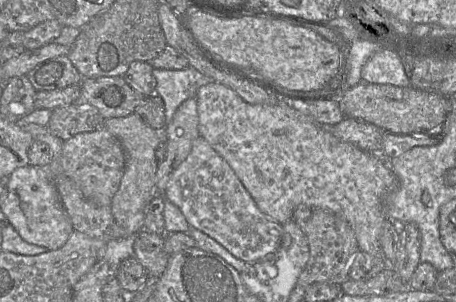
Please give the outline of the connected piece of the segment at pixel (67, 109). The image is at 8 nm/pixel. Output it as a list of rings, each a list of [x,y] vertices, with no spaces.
[[[73,103],[53,109],[47,126],[55,136],[67,141],[76,134],[104,128],[105,121],[92,105]]]

